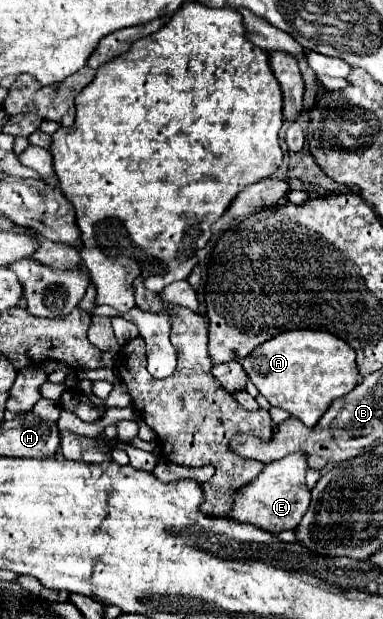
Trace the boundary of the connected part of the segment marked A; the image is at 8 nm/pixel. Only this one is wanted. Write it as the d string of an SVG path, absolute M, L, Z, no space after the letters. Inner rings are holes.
M304 329L276 335L256 347L242 361L242 367L272 407L288 411L306 427L314 427L334 399L344 397L358 385L356 351L328 331Z

